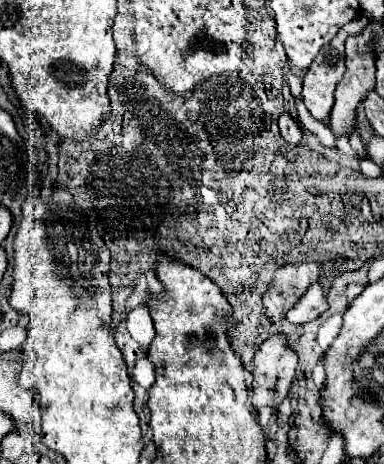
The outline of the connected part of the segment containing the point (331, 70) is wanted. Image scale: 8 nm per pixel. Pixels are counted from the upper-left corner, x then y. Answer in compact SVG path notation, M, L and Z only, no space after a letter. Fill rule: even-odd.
M358 16L352 22L348 22L344 28L340 28L340 32L336 34L336 38L330 44L326 44L322 48L322 52L318 52L318 56L314 58L314 62L306 70L304 80L302 80L302 102L306 104L306 108L312 114L312 118L326 120L330 116L330 110L334 106L334 90L336 90L340 78L344 76L344 70L346 70L344 68L344 40L350 34L354 36L354 34L362 32L362 28L366 28L366 24L368 24L368 18L366 16Z

